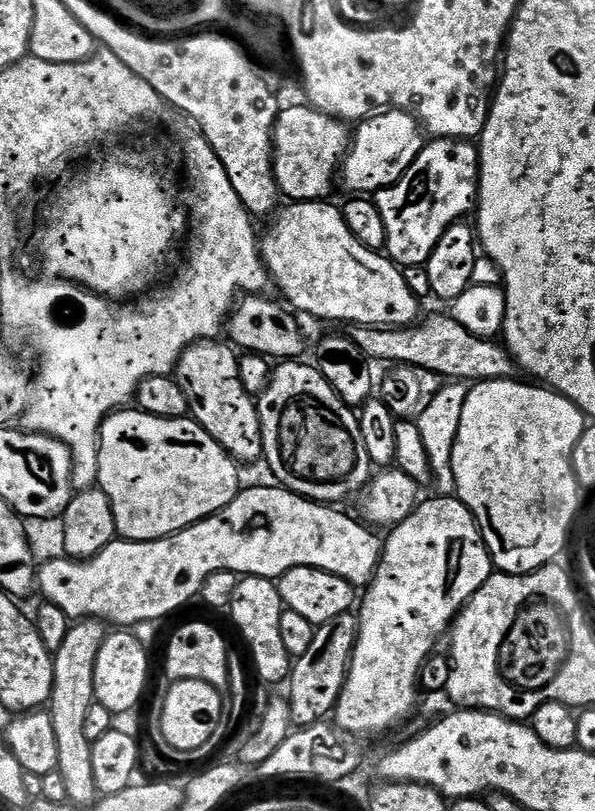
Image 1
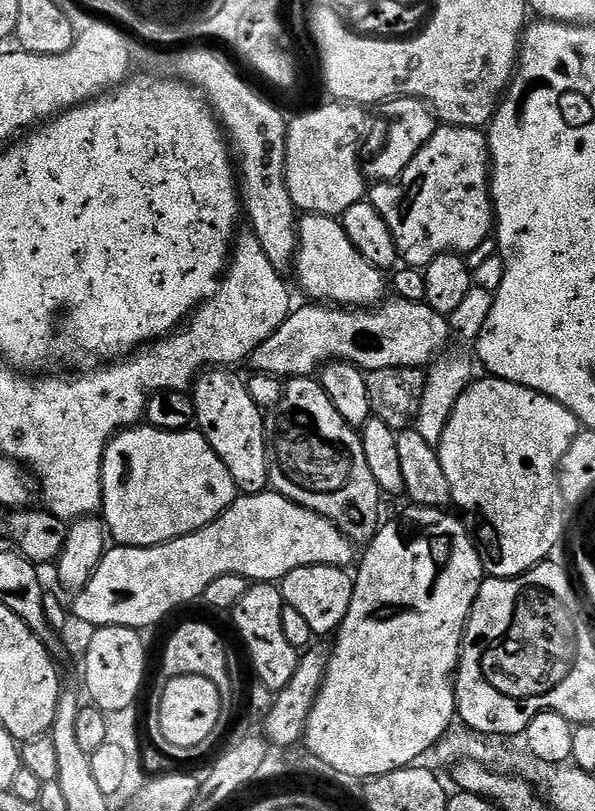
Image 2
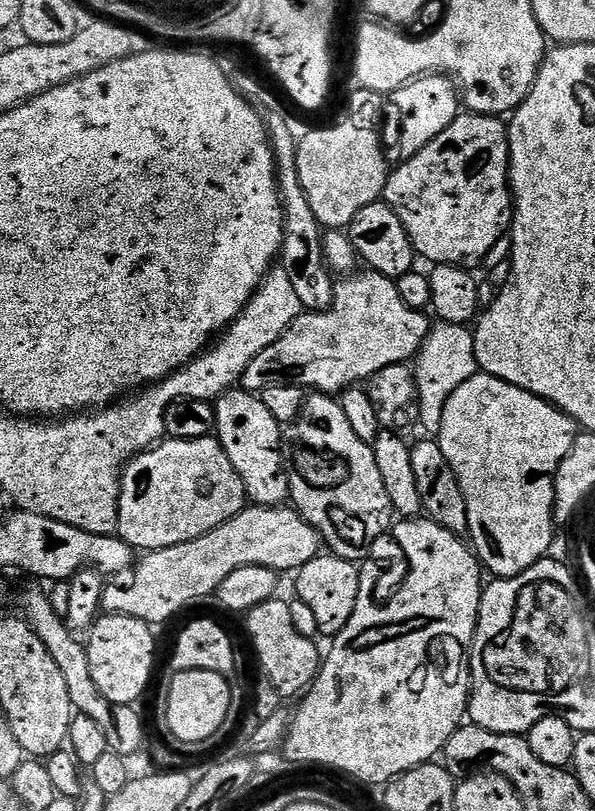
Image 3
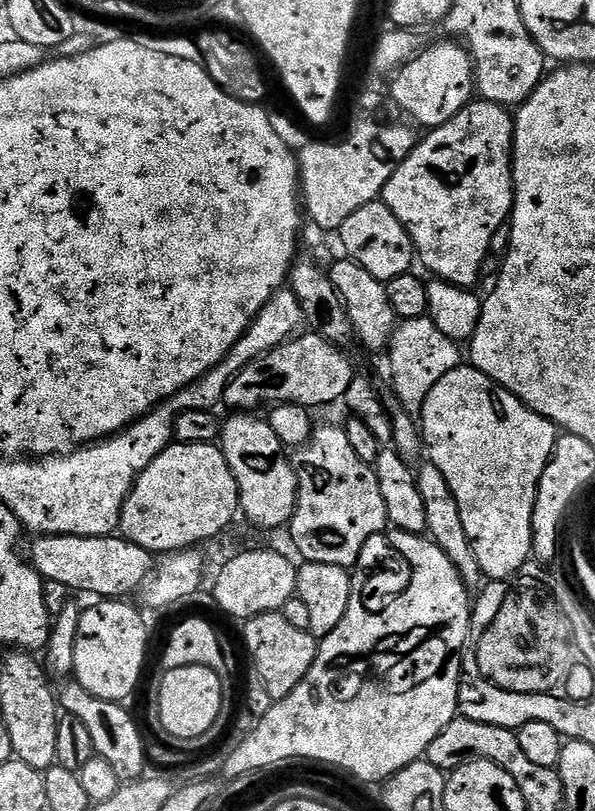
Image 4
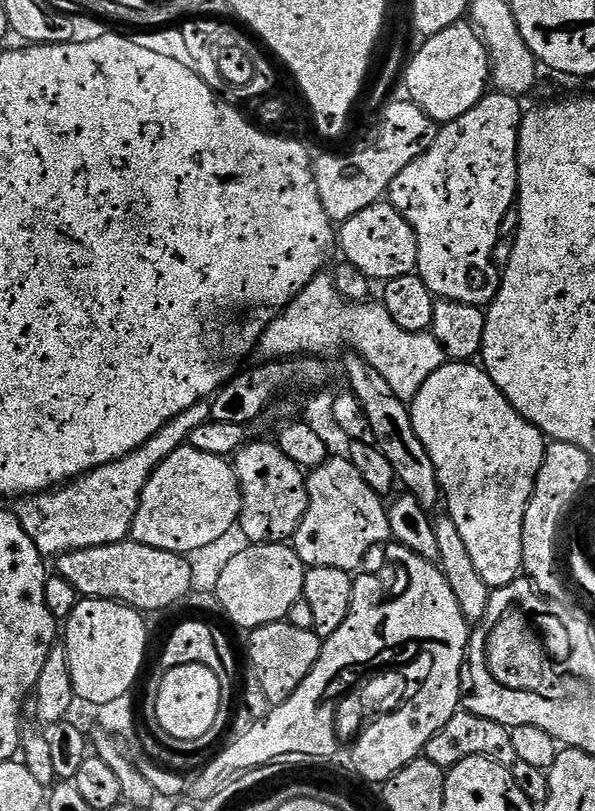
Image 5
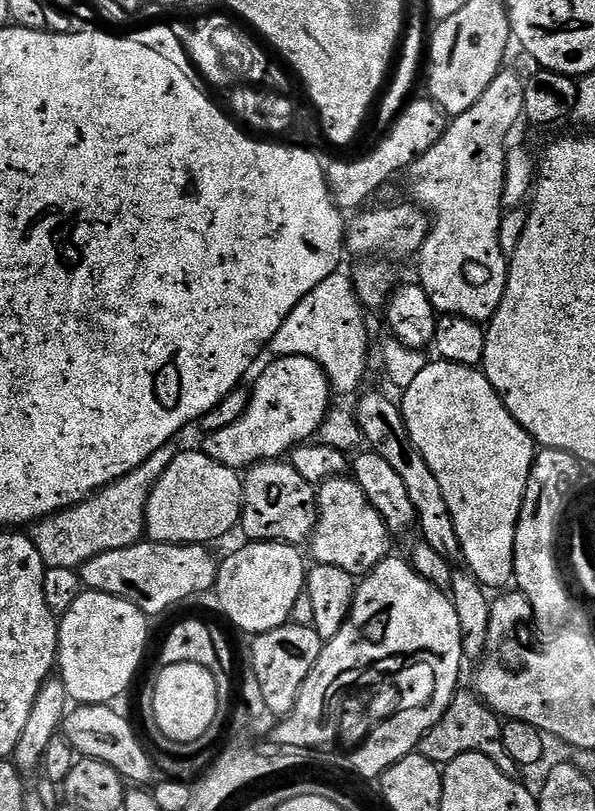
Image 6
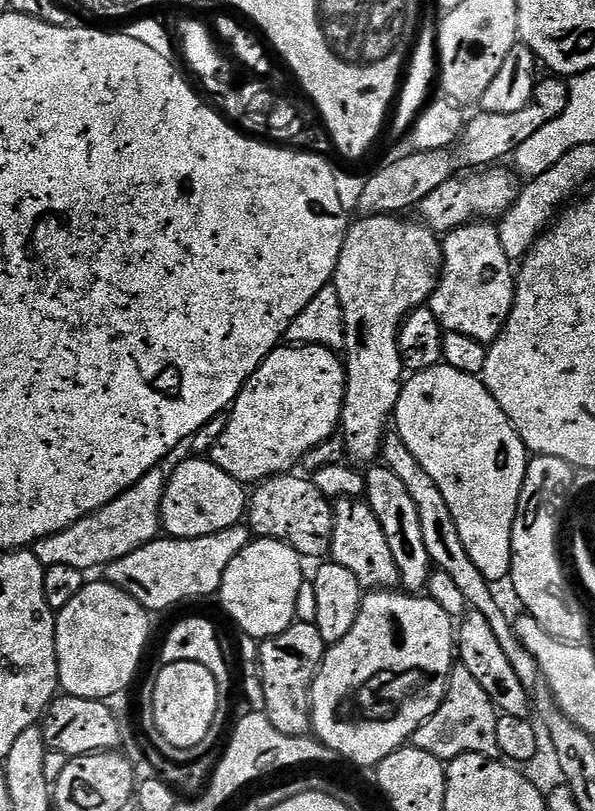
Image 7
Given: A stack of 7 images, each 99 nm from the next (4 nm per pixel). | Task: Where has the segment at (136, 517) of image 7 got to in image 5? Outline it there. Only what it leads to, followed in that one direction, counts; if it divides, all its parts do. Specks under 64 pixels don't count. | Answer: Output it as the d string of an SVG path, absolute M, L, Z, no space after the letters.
M201 402L190 406L190 410L182 410L182 414L166 422L166 426L162 426L154 438L147 440L139 450L124 459L103 464L55 490L17 499L14 511L22 530L26 530L40 555L45 558L59 558L65 552L83 548L125 543L132 535L134 514L138 514L142 490L154 469L167 456L185 447L192 432L211 419L211 403Z

